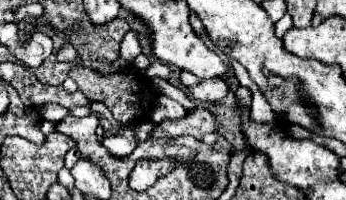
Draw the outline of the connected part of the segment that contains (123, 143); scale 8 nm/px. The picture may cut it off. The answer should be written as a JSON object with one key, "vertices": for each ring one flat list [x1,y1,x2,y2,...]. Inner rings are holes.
{"vertices":[[122,126,114,136,108,136,102,142,110,154,114,154,116,158,124,158,128,152,134,152,136,148,136,138,132,134,130,126]]}

